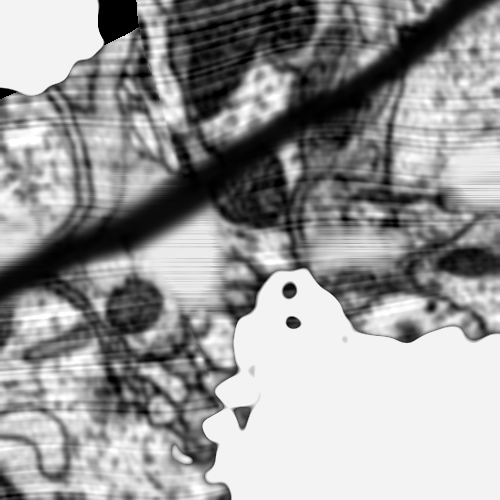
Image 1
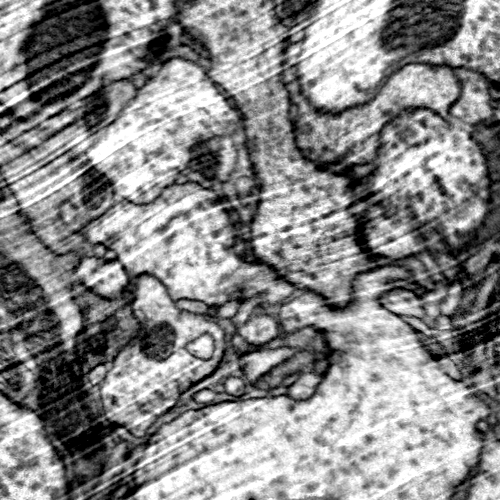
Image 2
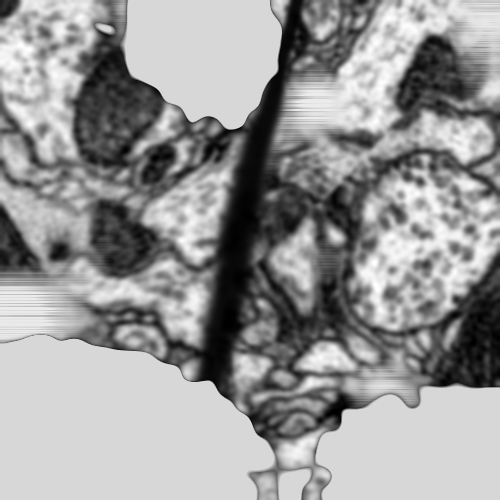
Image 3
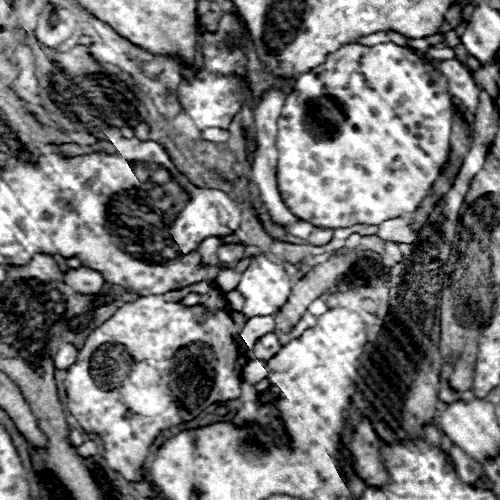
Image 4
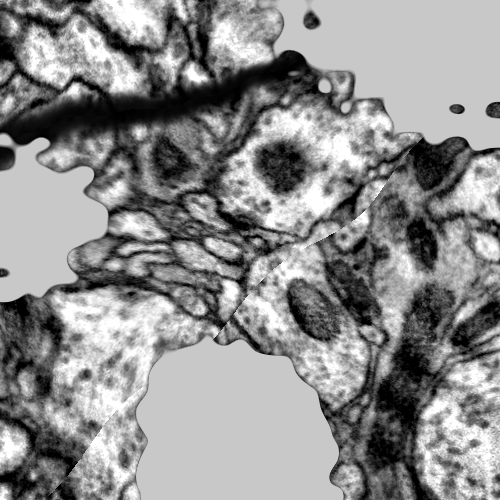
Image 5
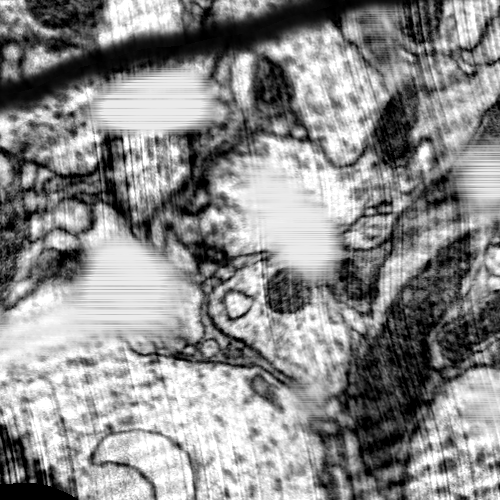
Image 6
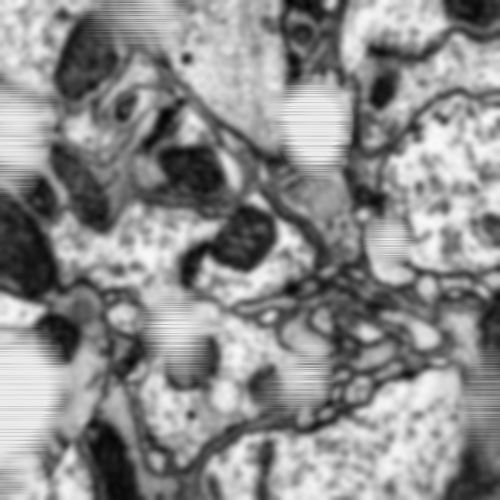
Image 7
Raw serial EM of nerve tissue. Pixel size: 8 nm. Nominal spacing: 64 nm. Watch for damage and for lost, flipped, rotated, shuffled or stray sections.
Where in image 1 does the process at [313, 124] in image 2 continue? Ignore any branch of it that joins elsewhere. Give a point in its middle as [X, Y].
[470, 271]

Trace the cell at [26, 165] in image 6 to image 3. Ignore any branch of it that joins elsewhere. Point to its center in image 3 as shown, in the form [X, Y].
[425, 337]

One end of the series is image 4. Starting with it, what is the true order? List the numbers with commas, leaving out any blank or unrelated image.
4, 1, 7, 5, 3, 6, 2

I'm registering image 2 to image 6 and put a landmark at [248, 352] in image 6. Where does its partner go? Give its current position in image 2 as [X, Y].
[195, 396]

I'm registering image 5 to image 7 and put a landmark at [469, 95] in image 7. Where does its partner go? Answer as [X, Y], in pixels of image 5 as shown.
[69, 82]

